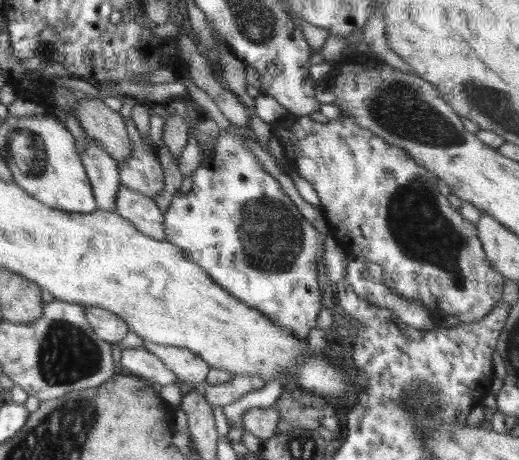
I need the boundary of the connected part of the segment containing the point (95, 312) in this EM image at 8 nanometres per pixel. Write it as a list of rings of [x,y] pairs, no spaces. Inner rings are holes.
[[[84,305],[84,311],[91,330],[106,342],[121,343],[130,332],[127,323],[109,310],[97,305]]]

